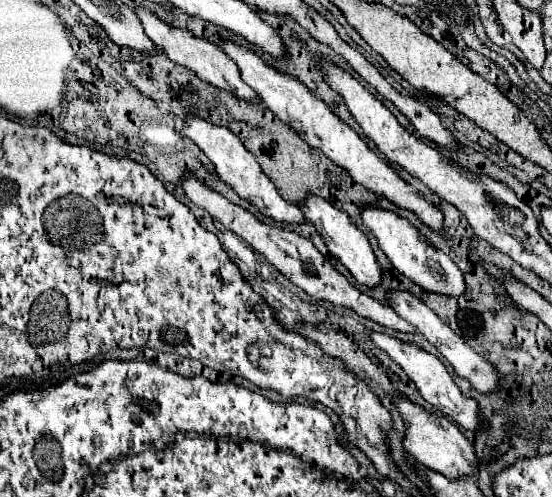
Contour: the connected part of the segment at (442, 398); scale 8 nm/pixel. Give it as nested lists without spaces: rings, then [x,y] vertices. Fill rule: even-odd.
[[[365,329],[365,335],[367,335],[379,349],[383,349],[383,351],[407,373],[407,377],[417,385],[421,397],[423,397],[427,403],[431,403],[433,407],[437,407],[445,417],[449,417],[451,421],[455,421],[455,423],[457,423],[459,427],[463,427],[463,429],[475,431],[475,429],[479,427],[481,417],[479,417],[475,399],[465,397],[465,395],[461,393],[461,389],[453,383],[451,375],[447,373],[447,367],[445,367],[433,353],[427,353],[425,349],[417,347],[415,343],[405,343],[405,341],[399,341],[399,339],[395,339],[395,337],[385,335],[385,333],[371,331],[371,329]]]

